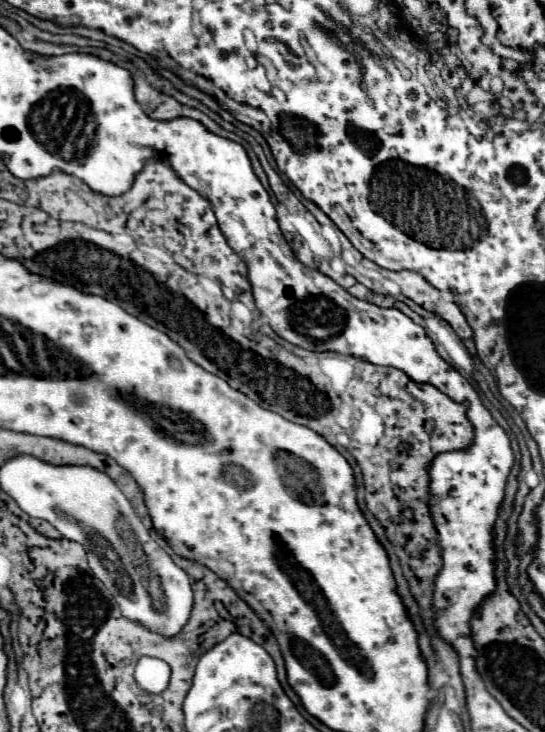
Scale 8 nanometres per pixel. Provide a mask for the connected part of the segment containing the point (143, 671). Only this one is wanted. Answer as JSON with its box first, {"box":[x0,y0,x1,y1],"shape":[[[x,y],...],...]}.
{"box":[135,658,171,694],"shape":[[[141,658],[135,666],[135,682],[149,694],[159,694],[169,686],[171,668],[159,658]]]}

